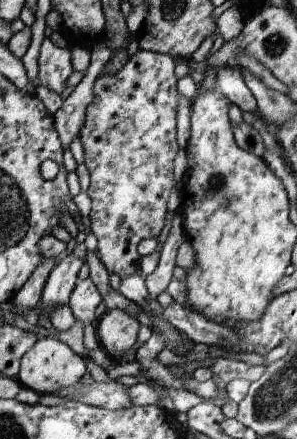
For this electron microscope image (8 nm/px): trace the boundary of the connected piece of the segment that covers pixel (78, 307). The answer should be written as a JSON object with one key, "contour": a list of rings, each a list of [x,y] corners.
{"contour":[[[86,278],[73,288],[68,306],[71,308],[74,318],[81,321],[85,327],[89,324],[96,324],[95,311],[101,301],[104,299],[101,297],[100,291],[90,278]]]}

